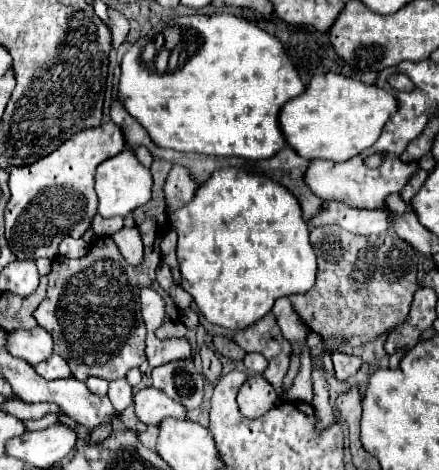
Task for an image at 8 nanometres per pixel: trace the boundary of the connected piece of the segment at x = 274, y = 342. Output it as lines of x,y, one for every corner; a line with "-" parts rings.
270,312
254,326
236,332
234,340
246,352
260,352
268,360
268,368
262,372
262,376
274,386
274,390
282,390
282,380
288,370
290,344
280,334
274,314

